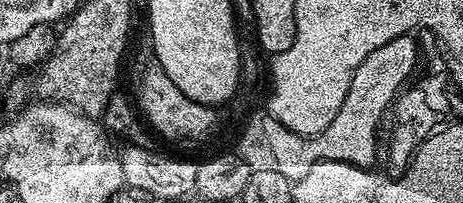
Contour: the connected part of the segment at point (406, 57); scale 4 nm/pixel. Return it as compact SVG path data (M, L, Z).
M413 35L397 36L392 38L392 42L384 42L384 46L372 50L372 54L368 54L368 58L364 58L364 62L360 62L360 66L354 74L354 85L350 88L350 95L346 100L346 105L342 108L342 116L338 116L335 120L334 127L338 132L344 134L344 144L348 149L348 155L361 163L362 166L372 166L376 163L380 156L380 148L378 152L378 131L382 128L382 119L393 109L394 101L398 99L403 88L407 87L410 75L414 72L414 67L418 64L418 44L413 40Z

